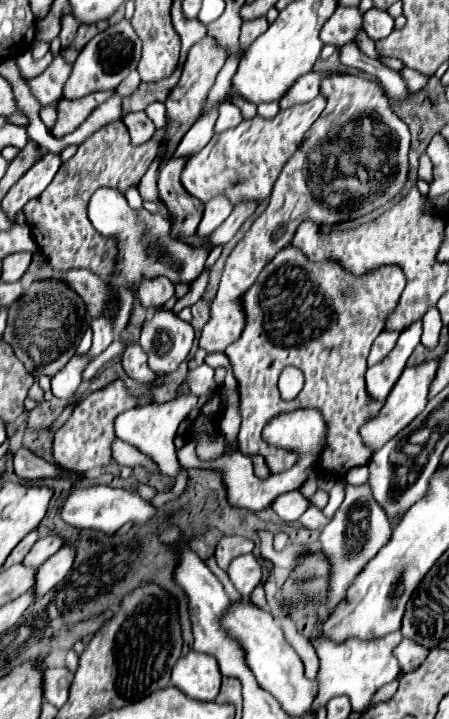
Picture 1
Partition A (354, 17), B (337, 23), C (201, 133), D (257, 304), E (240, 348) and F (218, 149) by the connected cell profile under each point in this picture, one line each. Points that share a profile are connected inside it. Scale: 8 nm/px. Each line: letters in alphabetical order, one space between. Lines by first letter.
A B
C
D E
F

